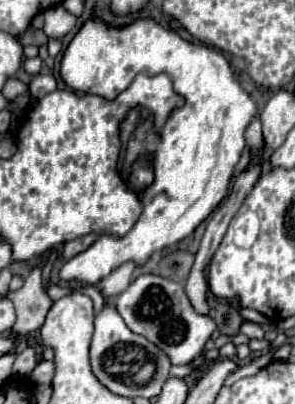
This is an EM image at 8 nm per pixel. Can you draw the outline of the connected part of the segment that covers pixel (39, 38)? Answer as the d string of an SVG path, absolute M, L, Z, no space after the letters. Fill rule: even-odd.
M27 28L25 34L19 36L19 42L21 42L23 46L27 46L27 44L41 46L41 44L47 44L47 36L43 34L43 30L35 30L35 28L31 30L31 28Z

